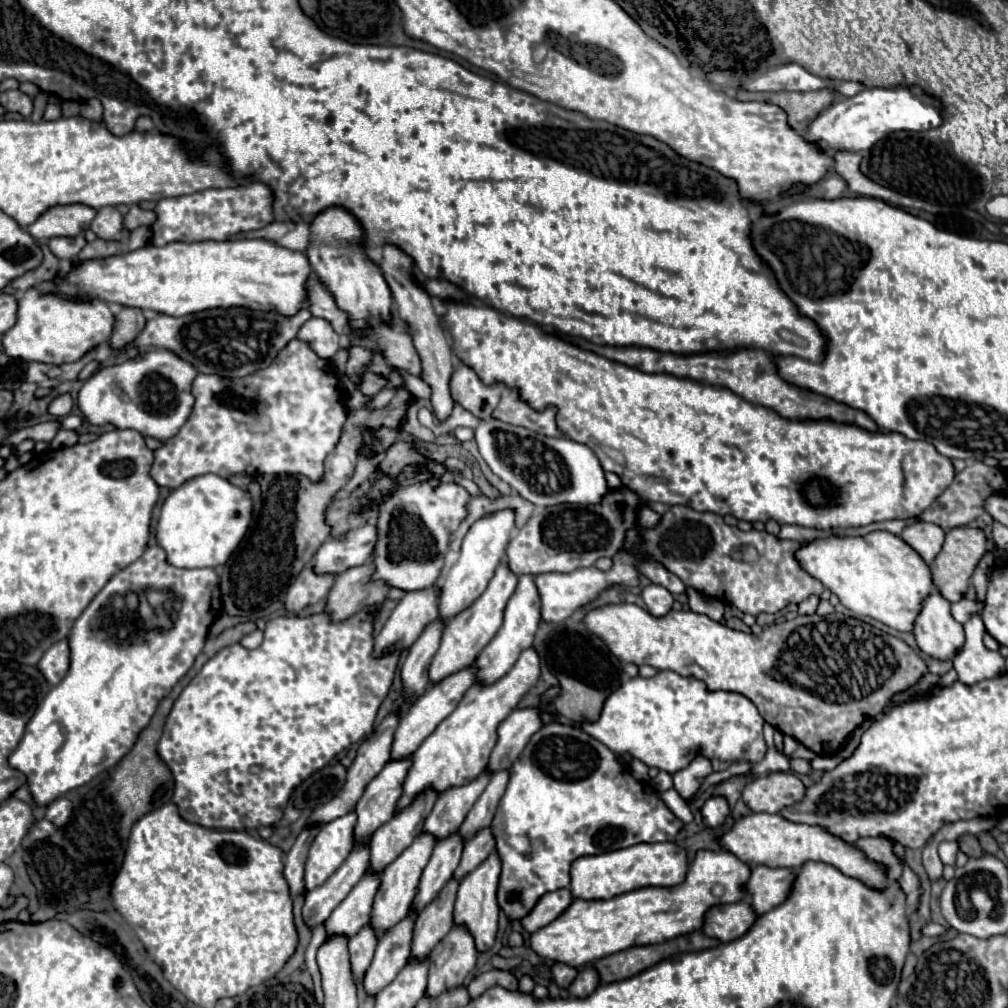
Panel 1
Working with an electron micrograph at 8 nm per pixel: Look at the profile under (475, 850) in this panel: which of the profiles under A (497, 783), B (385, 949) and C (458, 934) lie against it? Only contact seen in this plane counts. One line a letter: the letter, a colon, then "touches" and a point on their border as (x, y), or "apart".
A: touches (475, 832)
B: apart
C: apart

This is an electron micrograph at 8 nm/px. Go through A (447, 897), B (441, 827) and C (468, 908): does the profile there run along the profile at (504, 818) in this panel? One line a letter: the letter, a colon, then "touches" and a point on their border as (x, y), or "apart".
A: apart
B: apart
C: touches (499, 878)

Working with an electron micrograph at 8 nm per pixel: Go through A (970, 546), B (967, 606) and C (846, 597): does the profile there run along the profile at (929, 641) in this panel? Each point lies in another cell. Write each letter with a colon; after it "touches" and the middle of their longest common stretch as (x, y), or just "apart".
A: touches (942, 595)
B: touches (952, 616)
C: touches (920, 610)

